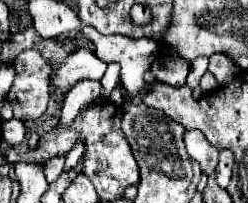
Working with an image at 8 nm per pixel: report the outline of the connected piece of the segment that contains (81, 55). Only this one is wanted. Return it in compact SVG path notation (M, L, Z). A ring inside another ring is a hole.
M77 49L55 75L57 99L61 99L77 81L83 79L99 81L105 75L105 69L107 63L101 61L91 49Z

